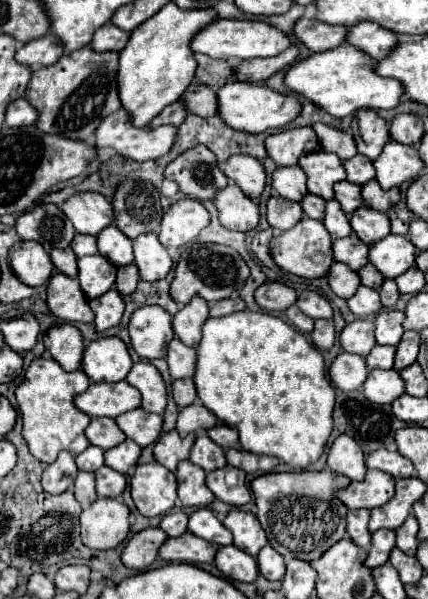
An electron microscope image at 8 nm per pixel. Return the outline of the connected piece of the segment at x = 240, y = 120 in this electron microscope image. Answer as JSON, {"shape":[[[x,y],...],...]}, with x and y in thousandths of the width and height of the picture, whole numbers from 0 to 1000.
{"shape":[[[537,135],[509,152],[509,192],[523,199],[528,209],[556,215],[556,219],[584,219],[584,222],[612,222],[621,215],[654,215],[673,205],[682,205],[701,185],[706,175],[687,159],[650,155],[617,139],[565,139],[565,135]]]}

